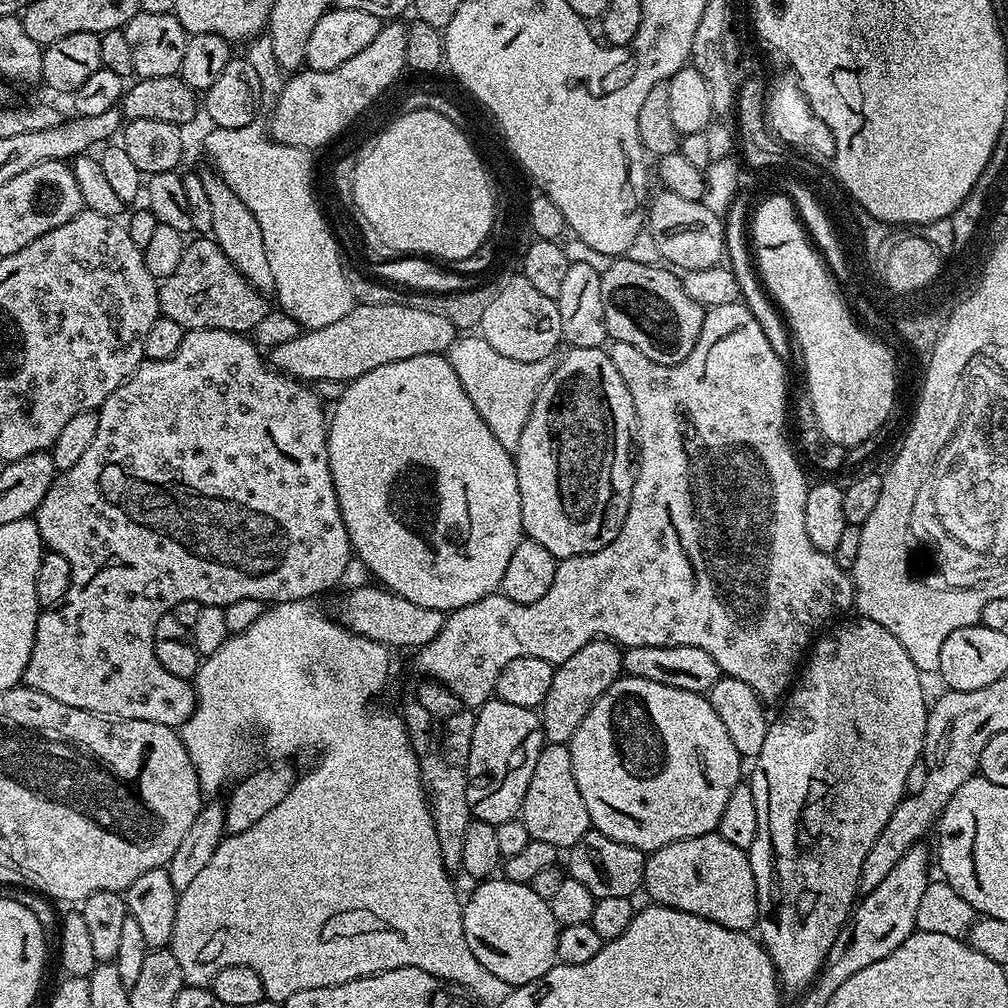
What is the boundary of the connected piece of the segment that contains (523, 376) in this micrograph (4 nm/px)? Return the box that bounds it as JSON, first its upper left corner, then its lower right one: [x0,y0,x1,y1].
[446,334,553,450]

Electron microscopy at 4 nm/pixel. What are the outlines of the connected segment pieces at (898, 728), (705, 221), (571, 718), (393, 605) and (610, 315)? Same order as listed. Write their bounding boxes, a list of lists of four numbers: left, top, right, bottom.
[[747,618,929,993],[646,190,725,272],[540,640,624,744],[338,586,446,650],[600,258,705,364]]

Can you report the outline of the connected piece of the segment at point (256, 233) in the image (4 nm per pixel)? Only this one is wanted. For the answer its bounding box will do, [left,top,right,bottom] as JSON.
[203,170,274,294]

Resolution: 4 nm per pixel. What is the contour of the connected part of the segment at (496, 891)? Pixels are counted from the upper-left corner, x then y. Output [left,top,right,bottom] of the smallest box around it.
[462,878,560,986]

